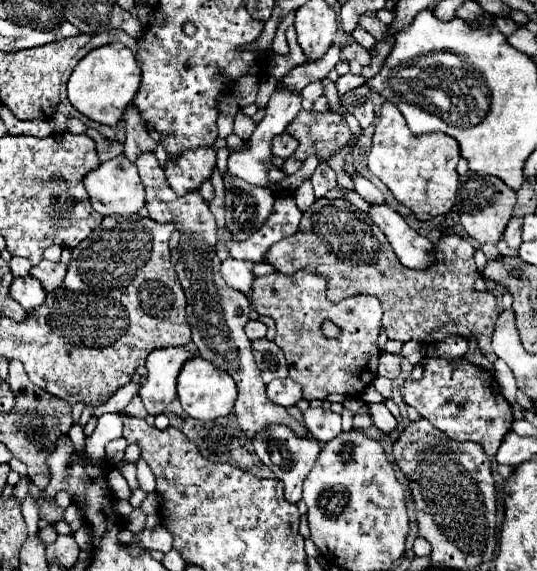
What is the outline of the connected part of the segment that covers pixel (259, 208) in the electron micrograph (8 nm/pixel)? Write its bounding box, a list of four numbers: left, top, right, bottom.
[217,148,273,238]

